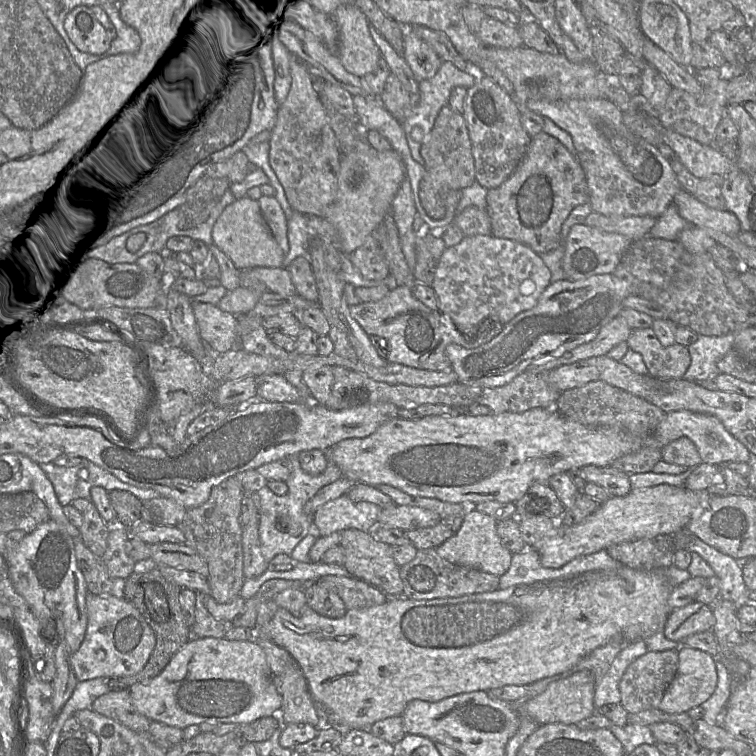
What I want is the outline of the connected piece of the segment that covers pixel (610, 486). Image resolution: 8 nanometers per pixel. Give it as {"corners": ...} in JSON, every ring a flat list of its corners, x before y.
{"corners":[[588,465,582,467,580,472,586,482,604,488,611,497,626,496,632,490,629,475,612,466,597,467]]}

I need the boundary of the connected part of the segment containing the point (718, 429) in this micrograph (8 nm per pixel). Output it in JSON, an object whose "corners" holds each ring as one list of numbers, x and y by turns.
{"corners":[[688,410,672,411,665,414,652,433,660,449,681,437,689,438,696,446,703,463,725,465,728,462,748,462,750,451,713,415]]}

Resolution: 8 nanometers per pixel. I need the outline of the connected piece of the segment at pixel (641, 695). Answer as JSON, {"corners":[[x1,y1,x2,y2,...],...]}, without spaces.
{"corners":[[678,650,648,651,625,670,620,683,620,704,629,714,659,708,660,702,678,670]]}

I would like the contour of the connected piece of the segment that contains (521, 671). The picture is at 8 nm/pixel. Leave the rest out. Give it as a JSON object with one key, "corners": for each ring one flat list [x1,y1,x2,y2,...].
{"corners":[[620,565,613,569,603,569,603,570,586,572,571,579,542,581,542,582,535,582,532,584,516,585,516,586,507,588,505,590,497,589,493,592,470,594,470,595,465,595,465,596,461,596,457,598,439,598,439,599,433,599,433,600,411,600,411,599,407,599,404,596,391,597,387,600,387,602,385,602,382,605,373,606,373,607,364,608,364,609,347,610,346,614,341,618,329,618,326,616,322,616,308,606,303,610,302,614,299,617,297,617,291,614,288,610,279,607,274,617,271,619,271,621,267,625,265,625,261,630,256,630,256,637,258,636,258,637,265,637,270,639,276,645,284,648,287,652,289,652,289,654,293,657,293,659,298,663,298,665,300,666,304,674,304,677,306,678,306,681,309,686,309,691,313,700,316,702,318,706,322,707,332,717,332,725,322,725,322,726,340,727,343,730,369,729,375,722,379,720,383,720,393,716,401,716,407,704,410,701,415,699,433,703,433,702,438,702,445,698,452,697,462,693,476,692,476,691,487,692,488,690,500,688,507,685,531,685,544,678,554,676,556,674,560,674,567,671,568,669,576,665,581,659,589,655,592,651,594,651,595,649,601,646,606,645,607,643,623,643,623,646,625,647,639,640,645,641,647,638,651,637,655,633,662,631,670,613,673,611,671,610,668,604,668,599,672,592,673,587,674,586,672,586,668,582,666,577,663,575,662,571,636,570,636,569,629,568,625,565]]}

